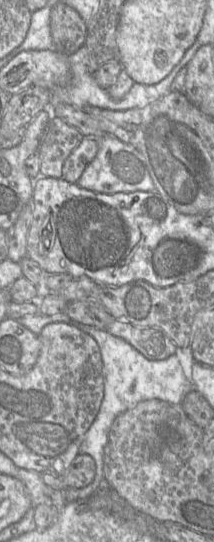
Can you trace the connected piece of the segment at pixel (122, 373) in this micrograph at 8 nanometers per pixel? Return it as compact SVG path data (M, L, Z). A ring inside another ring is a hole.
M38 313L25 315L16 320L37 335L48 324L69 324L92 336L99 346L104 367L104 397L98 414L86 432L79 449L79 454L88 454L93 458L96 473L92 482L87 486L68 489L65 493L67 503L77 500L87 500L99 487L103 488L105 485L108 485L103 473L104 447L108 440L110 427L115 418L145 400L158 399L170 404L181 405L184 396L193 388L192 382L186 378L176 354L163 360L150 360L124 339L116 337L106 330L100 330L93 326L77 322L71 319L66 313L56 315Z

